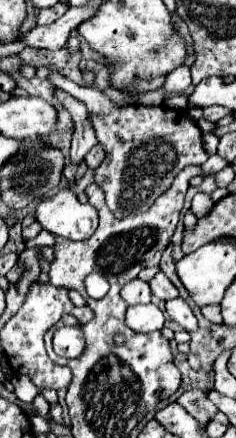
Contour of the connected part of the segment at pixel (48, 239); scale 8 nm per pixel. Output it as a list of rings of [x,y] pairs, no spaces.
[[[40,231],[40,235],[38,235],[36,239],[26,241],[26,247],[40,247],[40,245],[44,245],[44,247],[54,247],[54,245],[56,245],[54,235],[52,235],[52,233],[46,233],[46,231]]]

